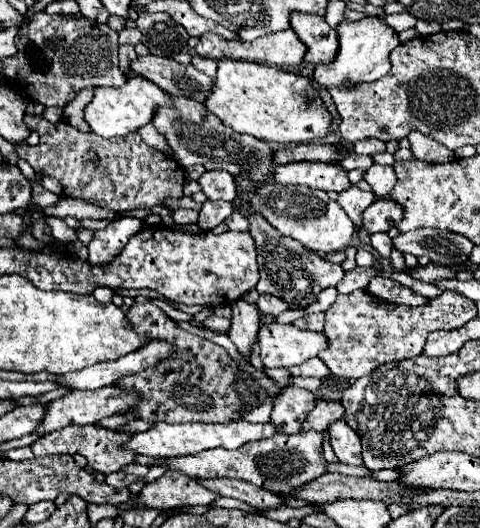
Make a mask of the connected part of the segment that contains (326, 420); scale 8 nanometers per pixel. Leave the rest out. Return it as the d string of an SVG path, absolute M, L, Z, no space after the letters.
M319 400L315 408L309 412L305 422L301 424L303 430L327 430L329 424L337 422L343 418L343 406L339 402L325 402Z

